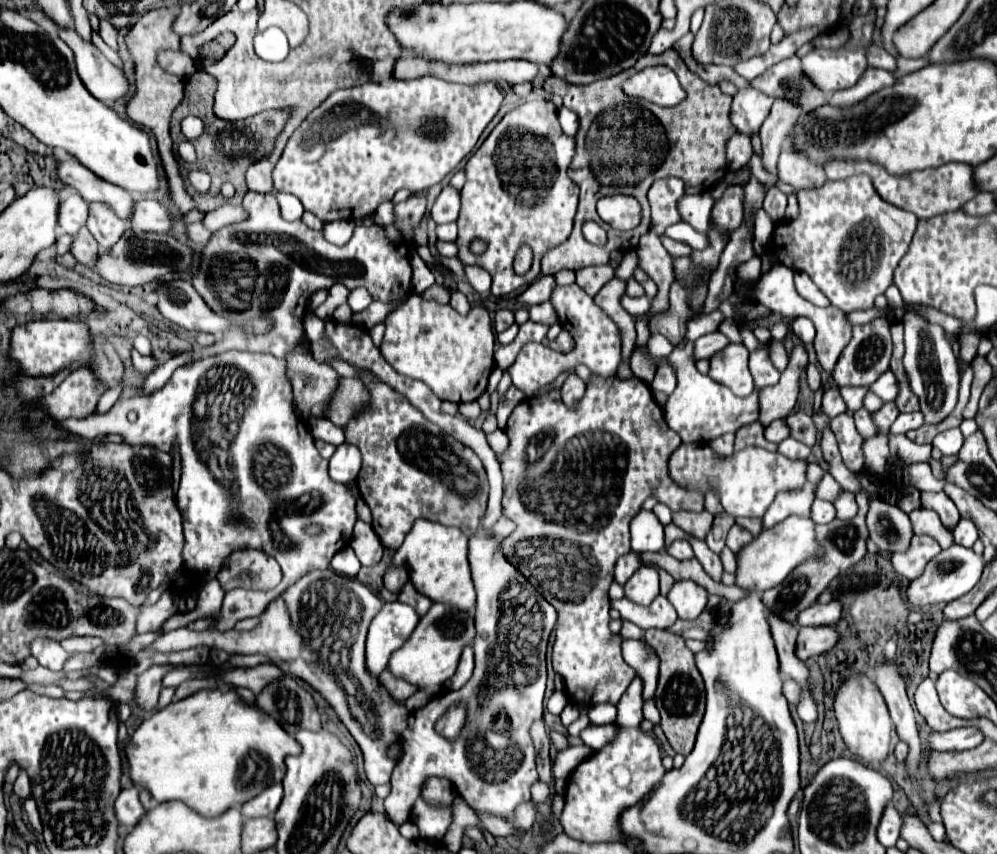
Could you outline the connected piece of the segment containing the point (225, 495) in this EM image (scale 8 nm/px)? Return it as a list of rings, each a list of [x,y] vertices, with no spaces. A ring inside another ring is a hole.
[[[228,350],[228,362],[218,362],[218,358],[208,356],[202,360],[194,360],[190,364],[180,366],[168,384],[158,390],[158,394],[150,396],[138,396],[130,400],[116,402],[114,408],[108,414],[92,414],[82,420],[66,418],[56,422],[58,430],[70,432],[82,440],[94,440],[102,434],[118,434],[124,444],[128,446],[154,446],[162,452],[168,452],[174,442],[180,444],[182,454],[182,480],[180,480],[180,494],[176,496],[176,504],[180,506],[182,514],[182,526],[184,526],[184,550],[182,560],[186,570],[202,572],[206,578],[214,578],[224,566],[226,558],[240,550],[240,548],[260,548],[266,554],[274,556],[282,568],[282,582],[268,592],[260,590],[244,590],[234,588],[224,596],[224,604],[220,614],[216,616],[216,630],[226,632],[234,628],[238,620],[260,616],[266,606],[276,600],[288,586],[292,586],[302,574],[306,574],[310,568],[326,568],[330,564],[330,558],[346,548],[352,538],[352,528],[358,520],[356,516],[356,498],[346,486],[334,482],[328,476],[328,460],[324,460],[316,446],[312,434],[306,430],[304,422],[298,420],[294,412],[294,400],[292,400],[292,386],[286,378],[286,362],[274,358],[272,354],[252,354],[252,352],[240,352],[240,350]],[[216,364],[238,364],[240,370],[246,374],[252,386],[256,386],[256,398],[252,398],[252,404],[242,416],[240,430],[232,436],[232,440],[226,444],[224,450],[214,446],[198,446],[198,430],[194,428],[194,402],[196,402],[196,390],[198,380],[206,376],[206,372]],[[134,410],[138,414],[136,422],[128,422],[128,412]],[[310,524],[320,526],[320,534],[310,536],[306,534],[306,526]]]

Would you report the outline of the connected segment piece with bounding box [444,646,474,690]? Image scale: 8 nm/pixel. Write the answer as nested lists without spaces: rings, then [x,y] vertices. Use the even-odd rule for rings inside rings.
[[[466,646],[466,650],[462,652],[462,658],[460,658],[460,664],[458,664],[458,670],[454,672],[454,678],[450,678],[450,682],[446,682],[444,686],[448,690],[458,690],[466,684],[466,680],[472,676],[472,670],[474,670],[474,654],[472,654],[472,648]]]

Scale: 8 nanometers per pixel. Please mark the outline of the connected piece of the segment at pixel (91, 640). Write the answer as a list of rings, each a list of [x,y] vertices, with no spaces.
[[[84,636],[84,638],[66,638],[62,640],[62,646],[74,654],[74,652],[90,652],[94,650],[98,644],[102,644],[100,638],[94,638],[94,636]]]

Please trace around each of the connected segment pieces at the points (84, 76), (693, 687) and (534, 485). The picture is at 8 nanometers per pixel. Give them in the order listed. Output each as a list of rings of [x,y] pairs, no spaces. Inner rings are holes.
[[[56,26],[58,36],[72,48],[78,76],[88,88],[88,92],[98,98],[100,102],[106,102],[108,106],[114,104],[114,100],[122,98],[128,90],[128,80],[120,68],[116,68],[112,62],[104,58],[104,54],[88,40],[80,38],[76,30],[64,30]]]
[[[646,630],[644,640],[656,650],[660,658],[660,674],[658,674],[658,688],[656,688],[656,708],[662,716],[662,730],[674,748],[676,754],[688,756],[692,752],[698,726],[704,718],[706,708],[706,692],[704,692],[704,680],[694,664],[694,654],[686,648],[684,640],[676,634],[670,634],[666,630]]]
[[[592,376],[592,382],[586,388],[586,394],[580,402],[580,406],[576,410],[566,408],[562,398],[560,398],[560,390],[550,390],[548,394],[542,396],[532,396],[522,400],[514,412],[508,418],[508,426],[506,426],[506,436],[510,440],[508,448],[504,450],[504,454],[500,456],[500,466],[502,466],[502,474],[504,474],[504,496],[502,496],[502,516],[506,516],[508,520],[512,520],[516,524],[516,530],[502,540],[502,554],[506,554],[506,560],[510,560],[510,564],[530,582],[530,584],[538,584],[540,594],[556,608],[558,612],[558,624],[556,624],[556,642],[554,642],[554,650],[552,650],[552,666],[554,672],[558,672],[564,682],[566,682],[566,692],[568,698],[580,706],[594,706],[600,702],[610,702],[610,704],[618,704],[620,696],[624,694],[624,690],[628,688],[628,684],[634,680],[636,672],[630,670],[630,666],[626,666],[622,654],[620,654],[620,636],[614,636],[608,628],[610,622],[610,598],[608,598],[608,588],[614,580],[614,564],[620,556],[624,556],[630,550],[630,530],[628,524],[630,520],[640,512],[642,502],[648,496],[658,496],[660,503],[665,504],[672,510],[694,510],[694,512],[702,512],[704,510],[704,494],[698,490],[686,490],[686,486],[678,486],[678,482],[674,482],[668,474],[668,460],[674,454],[674,450],[680,446],[680,438],[674,430],[668,428],[666,420],[664,420],[664,410],[660,408],[660,404],[654,400],[654,394],[650,390],[650,386],[638,378],[630,378],[630,380],[618,380],[618,376],[612,378],[598,378]]]

